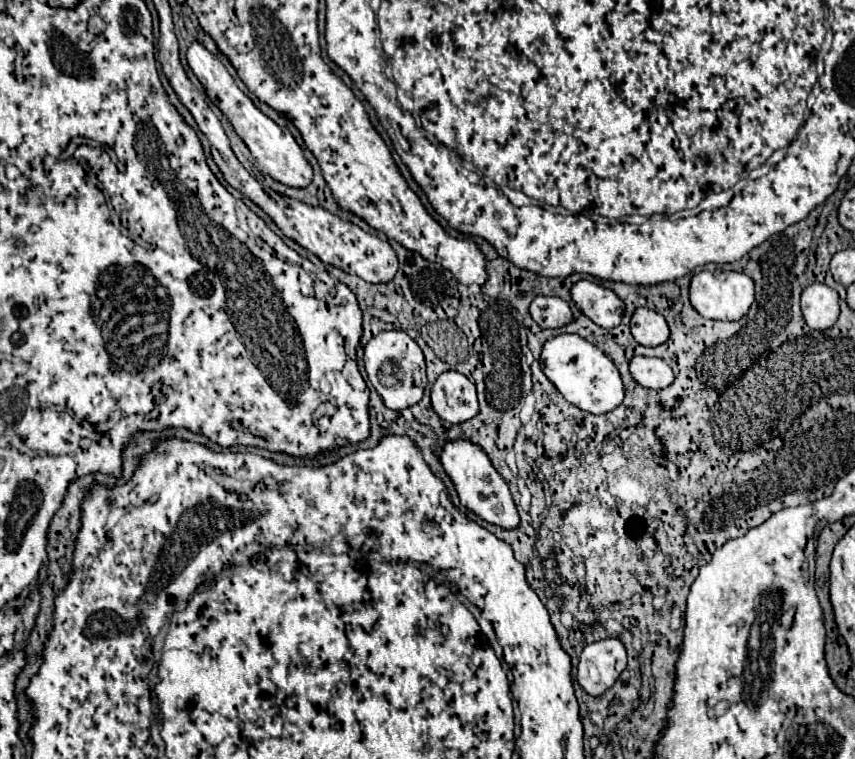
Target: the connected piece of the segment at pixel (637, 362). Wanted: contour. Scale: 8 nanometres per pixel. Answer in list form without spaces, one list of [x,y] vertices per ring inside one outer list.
[[[633,357],[629,363],[633,379],[647,389],[665,389],[673,383],[673,369],[657,357]]]

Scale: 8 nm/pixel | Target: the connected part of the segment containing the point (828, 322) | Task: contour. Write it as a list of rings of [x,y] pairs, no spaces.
[[[813,283],[801,295],[801,309],[811,329],[827,331],[839,319],[839,295],[823,283]]]

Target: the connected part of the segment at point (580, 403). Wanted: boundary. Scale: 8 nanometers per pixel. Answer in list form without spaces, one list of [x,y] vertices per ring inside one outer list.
[[[563,333],[549,339],[541,351],[541,363],[543,363],[543,373],[557,387],[557,391],[569,403],[573,403],[583,411],[601,415],[617,409],[623,403],[625,393],[623,393],[623,381],[617,367],[601,349],[581,339],[579,335]]]

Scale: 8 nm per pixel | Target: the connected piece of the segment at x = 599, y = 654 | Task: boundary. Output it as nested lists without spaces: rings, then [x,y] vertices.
[[[609,637],[587,645],[579,657],[577,683],[593,697],[607,691],[627,667],[627,649],[621,639]]]

